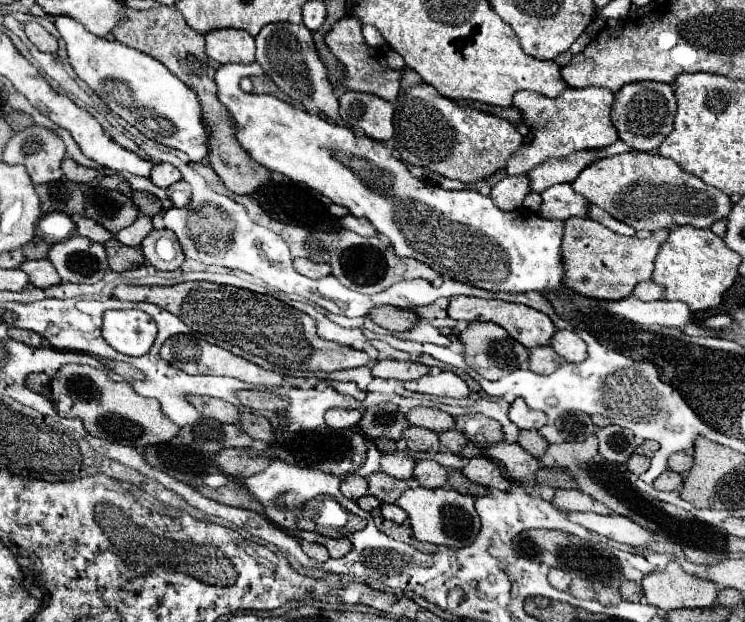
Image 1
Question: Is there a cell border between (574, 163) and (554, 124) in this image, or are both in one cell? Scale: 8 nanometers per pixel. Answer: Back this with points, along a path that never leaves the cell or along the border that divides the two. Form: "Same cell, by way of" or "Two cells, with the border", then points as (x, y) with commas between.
Two cells, with the border (527, 175), (533, 168), (536, 168), (549, 158), (562, 158), (573, 152), (583, 150), (600, 152)

